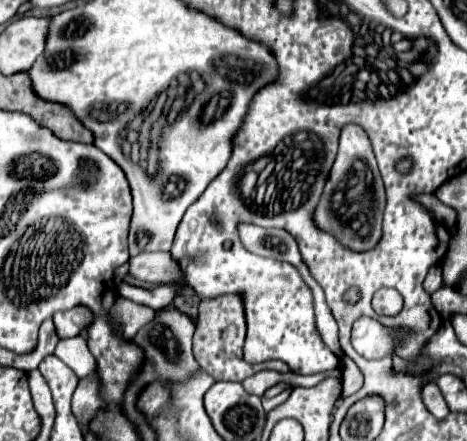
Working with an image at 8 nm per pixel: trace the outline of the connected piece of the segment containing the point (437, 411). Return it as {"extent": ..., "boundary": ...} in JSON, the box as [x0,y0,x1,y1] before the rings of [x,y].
{"extent":[422,382,450,418],"boundary":[[[432,382],[432,384],[426,384],[424,390],[422,390],[422,400],[424,400],[424,406],[436,416],[436,418],[446,418],[450,414],[446,402],[444,402],[444,396],[438,392],[438,386]]]}

